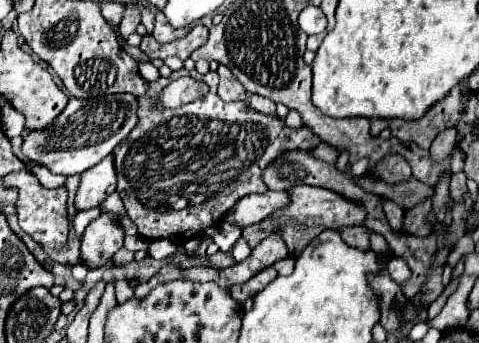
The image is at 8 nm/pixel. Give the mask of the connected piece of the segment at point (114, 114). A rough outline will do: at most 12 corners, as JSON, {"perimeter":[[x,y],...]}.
{"perimeter":[[131,94],[69,98],[21,152],[51,174],[99,164],[137,122]]}

